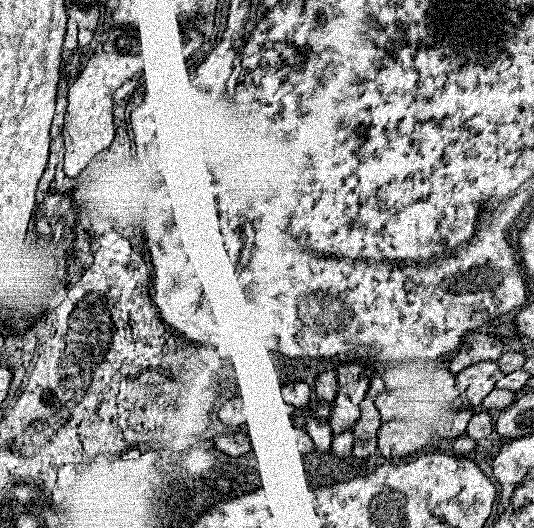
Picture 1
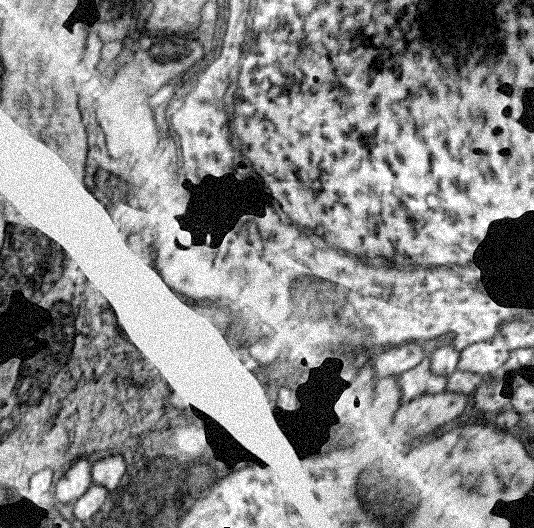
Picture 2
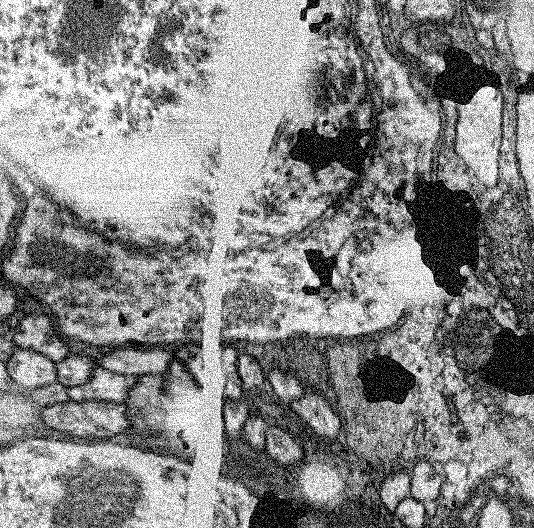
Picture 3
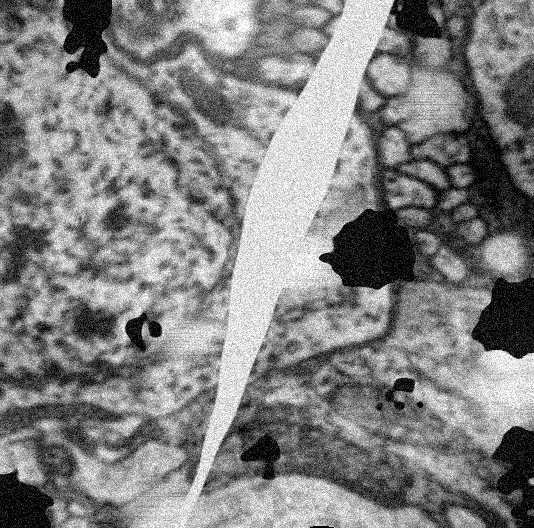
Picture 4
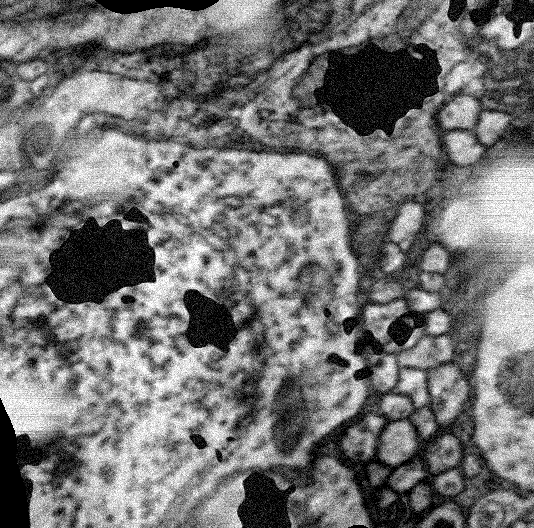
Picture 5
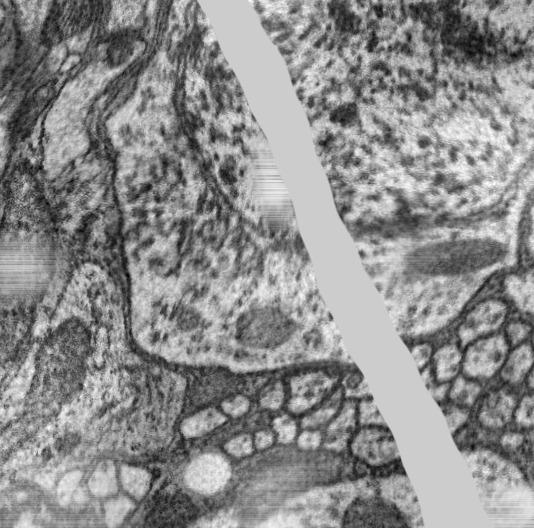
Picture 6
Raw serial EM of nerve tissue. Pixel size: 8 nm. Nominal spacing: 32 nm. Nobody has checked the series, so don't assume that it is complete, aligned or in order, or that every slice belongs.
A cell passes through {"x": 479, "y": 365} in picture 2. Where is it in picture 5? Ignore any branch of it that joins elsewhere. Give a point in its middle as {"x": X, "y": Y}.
{"x": 399, "y": 440}

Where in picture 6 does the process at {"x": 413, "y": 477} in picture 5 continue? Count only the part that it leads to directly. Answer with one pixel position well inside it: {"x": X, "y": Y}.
{"x": 519, "y": 362}

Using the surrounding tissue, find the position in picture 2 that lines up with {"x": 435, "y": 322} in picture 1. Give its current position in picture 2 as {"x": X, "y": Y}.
{"x": 471, "y": 315}

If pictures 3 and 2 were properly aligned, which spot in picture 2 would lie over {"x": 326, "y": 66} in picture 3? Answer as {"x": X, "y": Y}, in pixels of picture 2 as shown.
{"x": 280, "y": 71}

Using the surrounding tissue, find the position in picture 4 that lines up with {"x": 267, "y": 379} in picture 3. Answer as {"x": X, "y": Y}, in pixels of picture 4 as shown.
{"x": 422, "y": 230}

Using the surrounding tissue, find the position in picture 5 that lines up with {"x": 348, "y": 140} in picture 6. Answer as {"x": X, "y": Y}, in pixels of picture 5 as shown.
{"x": 168, "y": 334}

